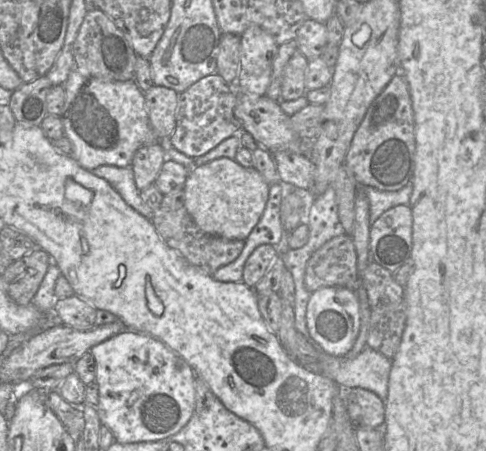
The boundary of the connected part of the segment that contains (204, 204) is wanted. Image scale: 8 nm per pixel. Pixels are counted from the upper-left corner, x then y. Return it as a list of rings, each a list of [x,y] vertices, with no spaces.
[[[218,158],[190,171],[183,186],[184,208],[206,234],[245,241],[264,212],[269,188],[254,167],[244,168],[235,160]]]

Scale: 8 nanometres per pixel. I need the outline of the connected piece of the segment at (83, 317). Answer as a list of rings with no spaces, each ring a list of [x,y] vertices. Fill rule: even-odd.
[[[77,295],[57,299],[53,312],[57,320],[66,326],[85,330],[95,326],[96,310]]]

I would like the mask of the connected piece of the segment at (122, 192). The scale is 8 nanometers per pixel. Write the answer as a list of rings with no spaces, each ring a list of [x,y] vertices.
[[[102,165],[92,170],[92,173],[108,181],[130,207],[150,221],[152,220],[153,210],[141,199],[131,166]]]

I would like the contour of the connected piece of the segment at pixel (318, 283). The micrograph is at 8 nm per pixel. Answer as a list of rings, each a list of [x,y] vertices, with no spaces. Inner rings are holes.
[[[343,234],[316,250],[307,262],[304,284],[313,293],[323,287],[352,288],[360,284],[352,237]]]

